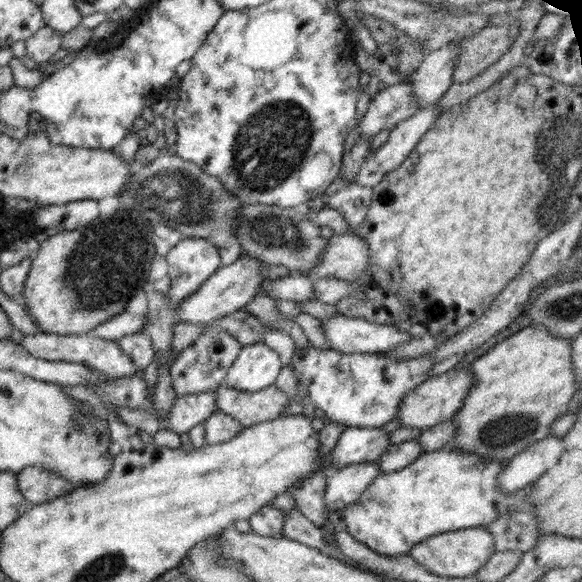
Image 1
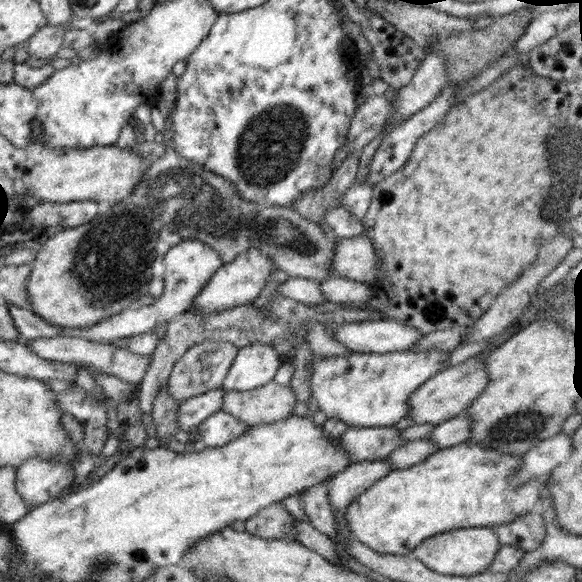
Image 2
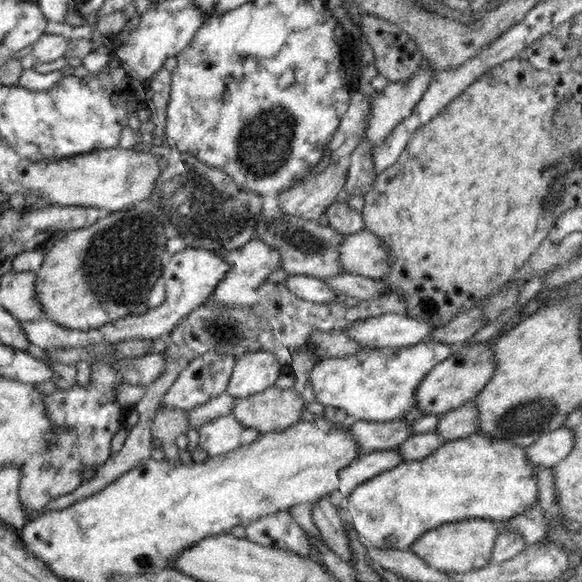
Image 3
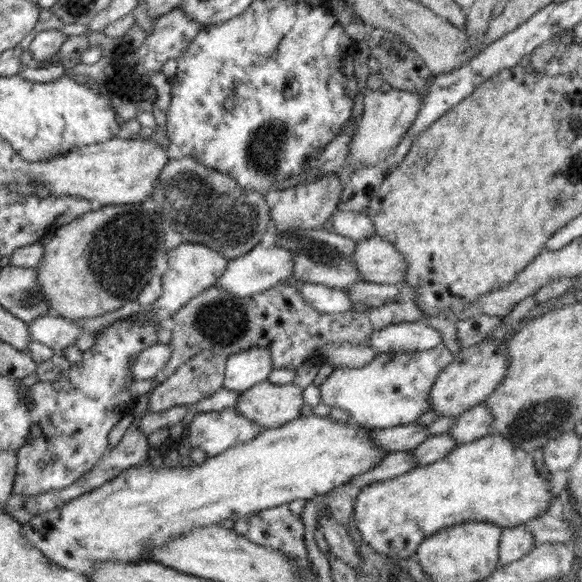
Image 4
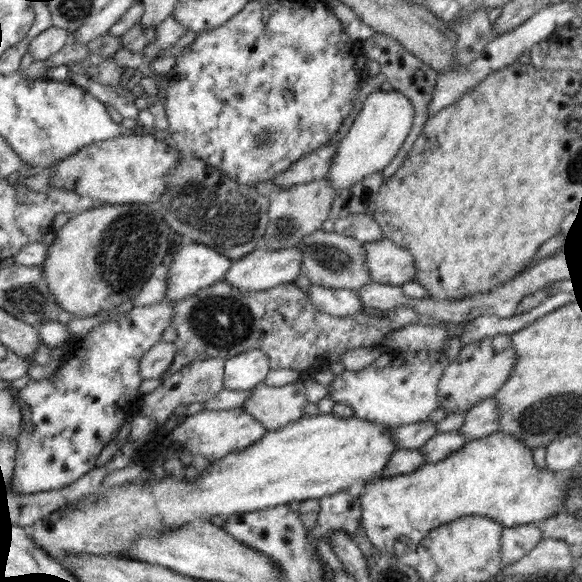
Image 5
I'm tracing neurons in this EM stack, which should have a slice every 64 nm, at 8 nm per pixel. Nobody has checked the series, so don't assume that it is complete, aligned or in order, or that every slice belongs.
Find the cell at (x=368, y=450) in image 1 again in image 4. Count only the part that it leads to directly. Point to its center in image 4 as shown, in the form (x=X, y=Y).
(x=405, y=439)

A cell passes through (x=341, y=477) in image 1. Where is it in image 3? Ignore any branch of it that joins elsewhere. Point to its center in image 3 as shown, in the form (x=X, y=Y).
(x=369, y=464)

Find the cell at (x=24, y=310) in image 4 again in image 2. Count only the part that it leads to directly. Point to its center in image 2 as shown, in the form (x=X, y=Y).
(x=12, y=281)

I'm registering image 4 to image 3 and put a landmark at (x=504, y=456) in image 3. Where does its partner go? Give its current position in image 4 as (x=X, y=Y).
(x=508, y=462)

